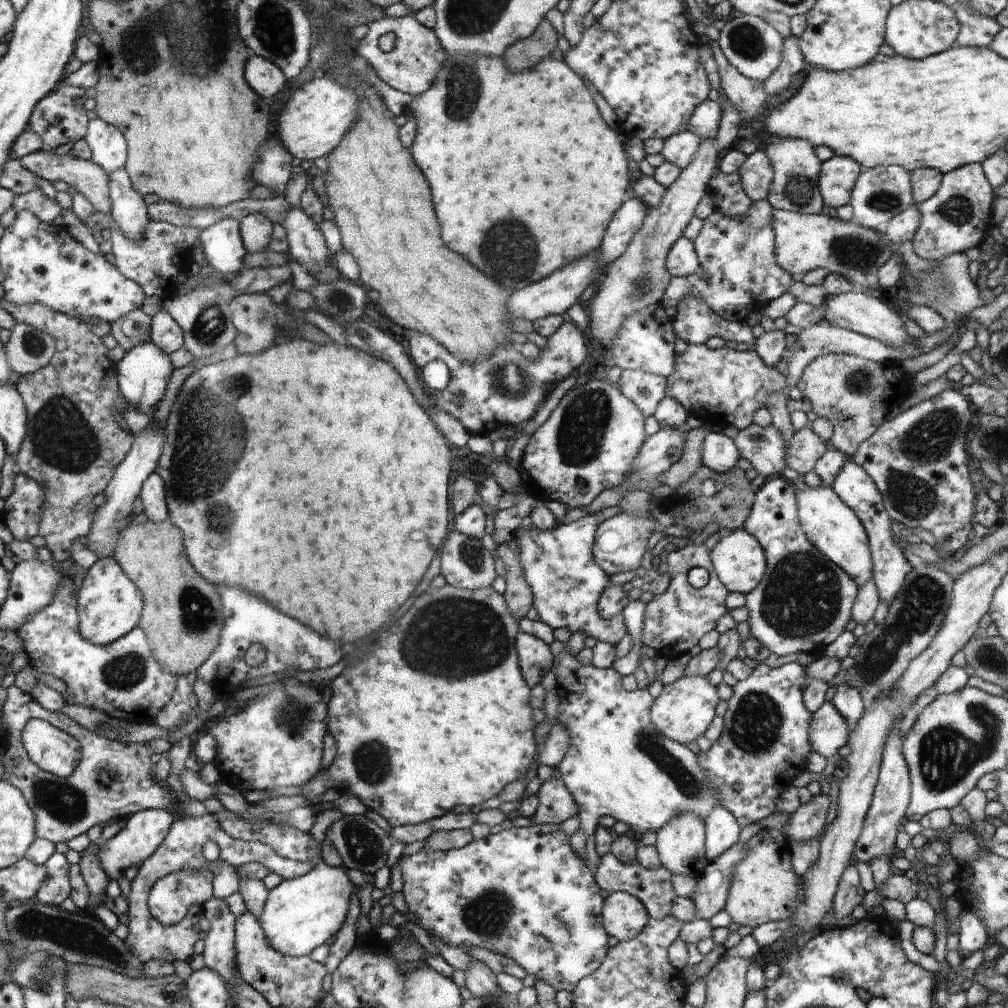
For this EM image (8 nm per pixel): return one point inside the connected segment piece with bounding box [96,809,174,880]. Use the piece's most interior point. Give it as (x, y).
(145, 831)

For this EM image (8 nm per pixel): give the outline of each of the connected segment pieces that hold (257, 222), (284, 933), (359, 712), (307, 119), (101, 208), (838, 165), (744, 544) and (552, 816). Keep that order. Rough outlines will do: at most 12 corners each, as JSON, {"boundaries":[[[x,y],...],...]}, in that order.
{"boundaries":[[[260,213],[240,222],[248,253],[269,248],[273,222]],[[322,862],[269,890],[258,919],[293,957],[339,934],[354,886]],[[503,595],[414,600],[329,688],[303,788],[393,827],[534,764]],[[324,73],[295,88],[278,140],[300,160],[338,148],[357,96]],[[23,156],[39,178],[64,180],[96,213],[111,214],[107,172],[92,160],[50,156]],[[849,156],[821,163],[819,189],[834,211],[849,204],[862,168]],[[736,529],[711,550],[730,593],[760,584],[766,572],[761,544]],[[559,770],[542,783],[532,823],[560,824],[579,811]]]}

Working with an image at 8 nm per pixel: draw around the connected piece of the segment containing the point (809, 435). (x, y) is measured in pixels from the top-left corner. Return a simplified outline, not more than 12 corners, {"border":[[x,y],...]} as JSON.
{"border":[[810,423],[786,446],[785,466],[800,475],[830,448]]}

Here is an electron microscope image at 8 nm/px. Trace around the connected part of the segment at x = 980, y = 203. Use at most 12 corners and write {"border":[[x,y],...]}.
{"border":[[981,164],[943,175],[911,240],[940,261],[982,244],[995,197]]}

